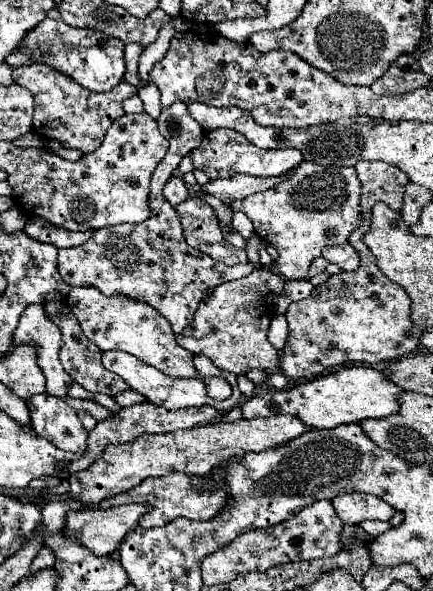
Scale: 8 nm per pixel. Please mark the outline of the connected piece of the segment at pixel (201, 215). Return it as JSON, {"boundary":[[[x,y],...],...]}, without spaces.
{"boundary":[[[187,199],[181,205],[175,207],[181,225],[183,225],[183,235],[185,241],[199,249],[201,253],[213,257],[215,261],[221,261],[225,265],[237,265],[237,263],[247,263],[247,253],[243,249],[233,247],[227,243],[227,239],[221,235],[219,219],[213,211],[211,205],[207,205],[201,199]]]}

